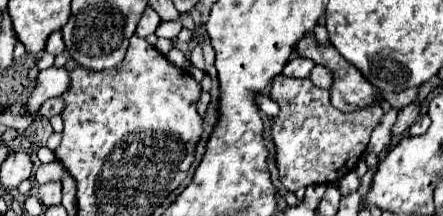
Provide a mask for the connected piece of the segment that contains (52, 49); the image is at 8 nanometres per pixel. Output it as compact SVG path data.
M54 32L48 42L46 42L46 52L58 56L64 52L64 40L62 40L62 32Z

